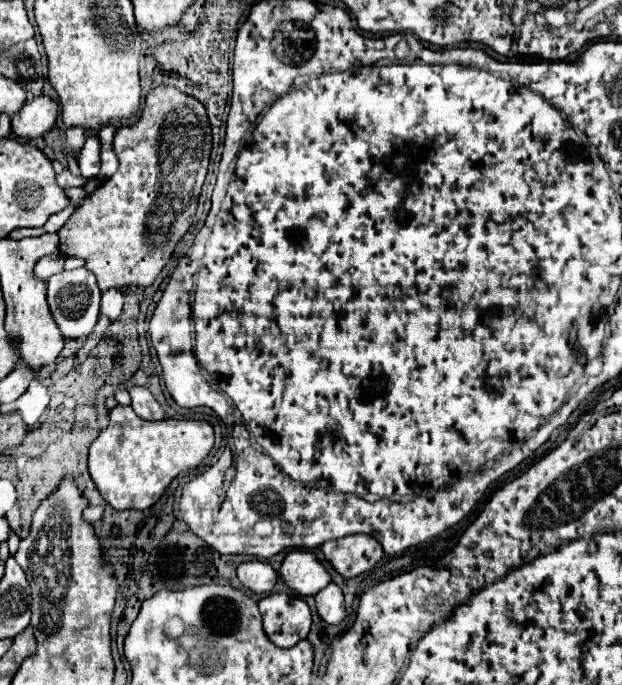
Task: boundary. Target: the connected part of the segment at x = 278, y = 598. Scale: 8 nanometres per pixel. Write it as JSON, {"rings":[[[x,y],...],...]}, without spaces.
{"rings":[[[285,592],[277,594],[267,594],[259,600],[259,610],[263,614],[263,628],[267,636],[281,648],[291,648],[299,640],[307,638],[309,628],[311,628],[311,608],[301,596],[289,596]]]}

